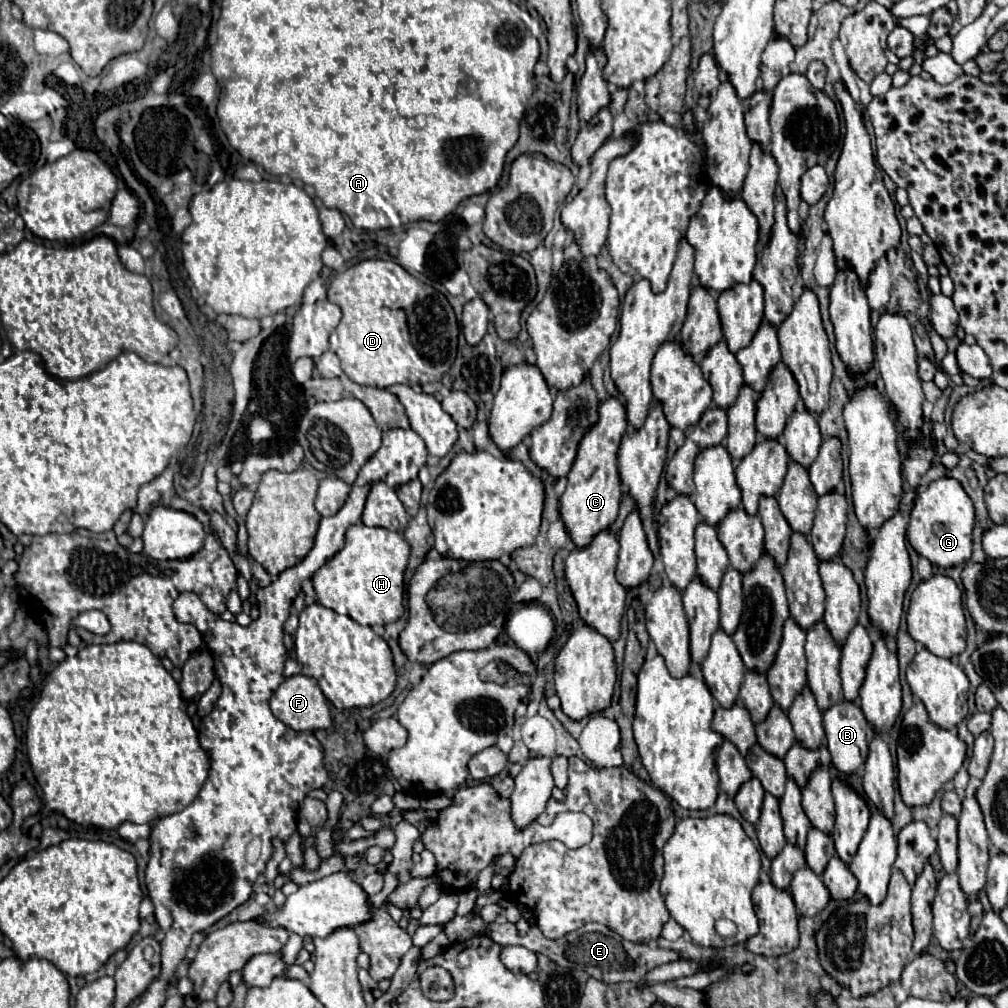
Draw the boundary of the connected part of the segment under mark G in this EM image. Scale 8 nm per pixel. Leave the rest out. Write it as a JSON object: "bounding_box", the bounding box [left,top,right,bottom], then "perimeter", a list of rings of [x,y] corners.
{"bounding_box":[908,478,974,568],"perimeter":[[[940,478],[932,482],[924,492],[918,494],[918,500],[914,500],[914,508],[910,512],[910,522],[908,522],[908,542],[910,546],[924,558],[930,560],[930,564],[938,568],[950,568],[964,564],[972,556],[972,526],[974,526],[974,506],[964,488],[960,486],[958,480],[954,478]]]}

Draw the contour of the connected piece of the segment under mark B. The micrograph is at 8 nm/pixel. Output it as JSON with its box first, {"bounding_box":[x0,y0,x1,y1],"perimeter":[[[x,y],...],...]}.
{"bounding_box":[824,702,872,774],"perimeter":[[[840,702],[824,712],[824,730],[826,730],[826,746],[832,756],[832,764],[842,774],[856,774],[868,756],[868,738],[872,736],[870,724],[866,722],[862,710],[854,702]]]}

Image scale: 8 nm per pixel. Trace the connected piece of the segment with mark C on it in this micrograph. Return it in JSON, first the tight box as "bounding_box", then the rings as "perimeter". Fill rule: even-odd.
{"bounding_box":[560,398,628,548],"perimeter":[[[610,398],[600,404],[598,412],[600,420],[582,438],[582,444],[578,446],[578,456],[568,474],[568,486],[560,498],[560,518],[576,548],[584,548],[598,532],[608,530],[614,524],[614,520],[618,518],[618,504],[622,496],[616,454],[620,440],[628,428],[626,410],[618,398]]]}

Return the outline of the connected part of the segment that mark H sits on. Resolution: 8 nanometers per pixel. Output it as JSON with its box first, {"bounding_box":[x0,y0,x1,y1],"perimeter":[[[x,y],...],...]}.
{"bounding_box":[312,524,410,626],"perimeter":[[[354,524],[346,532],[344,548],[328,560],[312,578],[318,602],[338,614],[346,614],[358,624],[374,626],[374,624],[390,624],[396,622],[404,614],[404,570],[408,564],[410,546],[400,532],[392,532],[386,528],[370,528],[364,524]]]}

